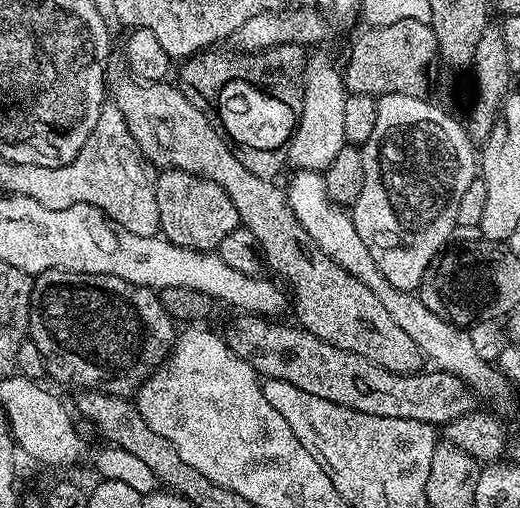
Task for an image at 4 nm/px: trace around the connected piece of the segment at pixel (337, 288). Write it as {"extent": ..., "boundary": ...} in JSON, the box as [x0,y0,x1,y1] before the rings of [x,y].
{"extent":[111,77,426,374],"boundary":[[[135,77],[120,78],[116,83],[111,83],[111,101],[120,109],[134,140],[140,145],[140,150],[149,163],[160,168],[171,168],[173,170],[185,170],[191,174],[199,174],[202,178],[209,178],[214,184],[218,184],[230,196],[234,208],[238,208],[238,216],[243,229],[254,232],[258,236],[258,244],[264,253],[264,260],[269,271],[276,270],[275,277],[281,283],[288,282],[287,289],[290,291],[290,310],[296,313],[295,321],[303,329],[308,330],[314,336],[318,336],[326,344],[334,344],[334,348],[342,348],[346,352],[354,352],[358,356],[365,358],[367,362],[378,364],[395,374],[418,374],[425,369],[426,359],[424,354],[406,336],[406,331],[390,317],[390,312],[382,308],[382,300],[378,300],[375,290],[366,288],[362,280],[350,276],[340,267],[339,262],[330,260],[312,245],[312,237],[302,228],[302,224],[294,216],[294,212],[289,208],[286,201],[286,194],[275,185],[275,181],[254,176],[254,172],[246,172],[238,160],[234,160],[234,152],[226,148],[226,144],[214,132],[208,117],[180,90],[179,85],[171,81],[143,83]]]}

